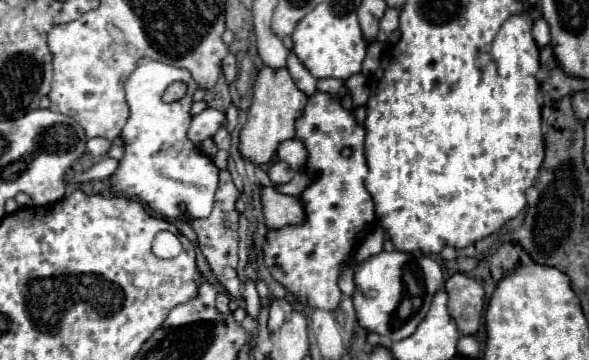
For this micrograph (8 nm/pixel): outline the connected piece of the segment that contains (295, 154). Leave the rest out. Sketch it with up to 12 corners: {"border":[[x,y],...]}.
{"border":[[303,141],[279,145],[277,157],[291,169],[303,169],[307,149]]}

